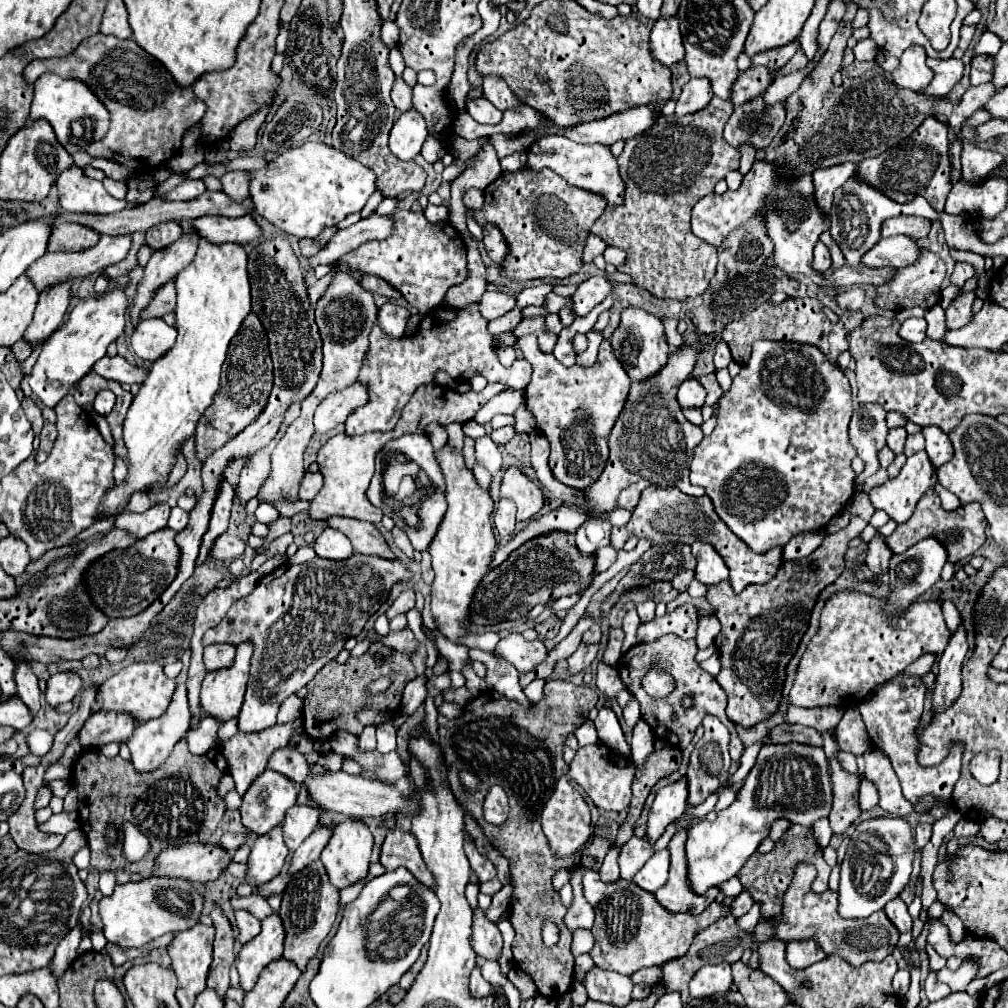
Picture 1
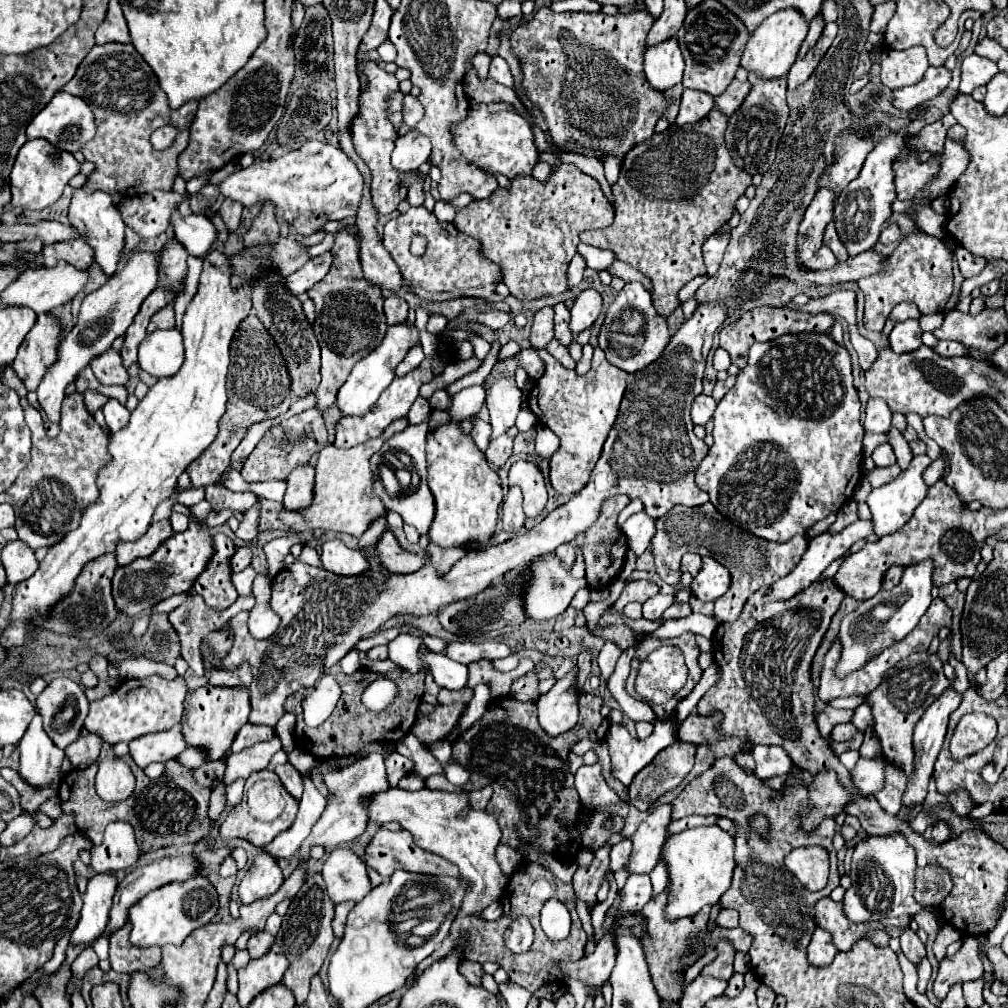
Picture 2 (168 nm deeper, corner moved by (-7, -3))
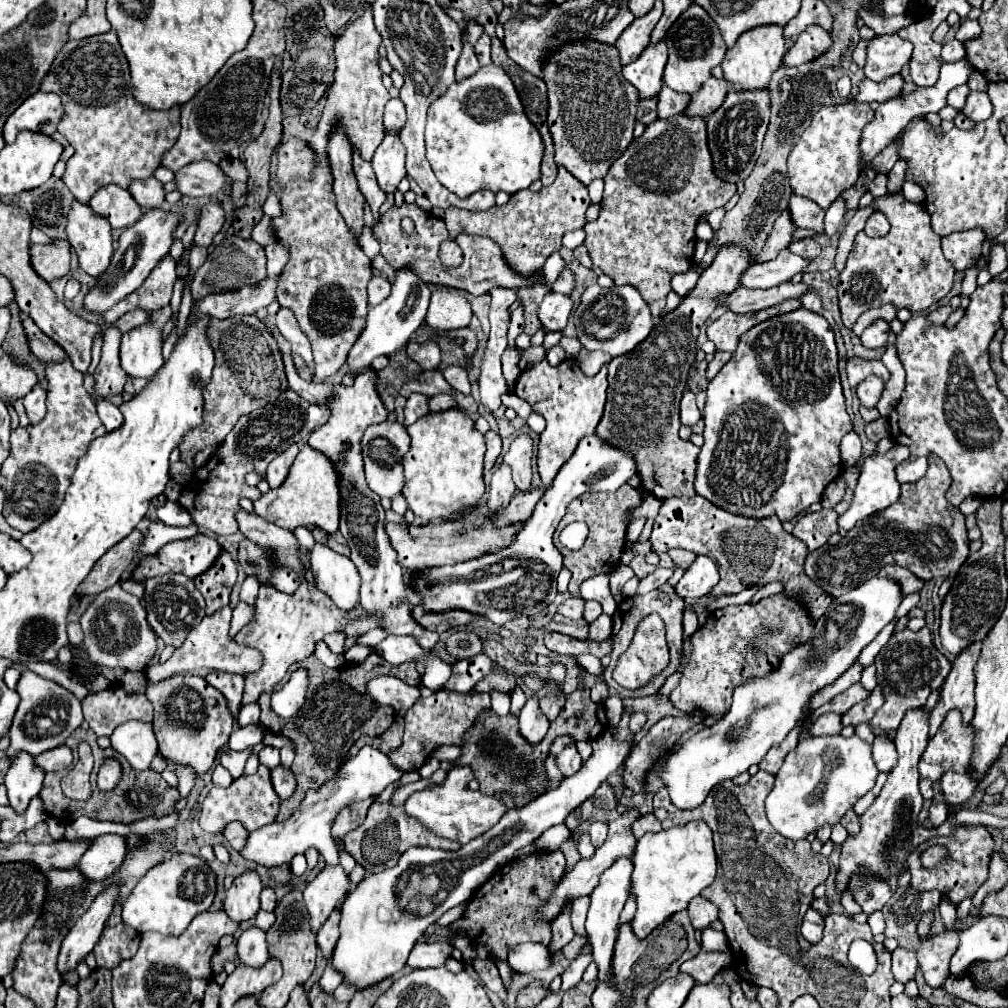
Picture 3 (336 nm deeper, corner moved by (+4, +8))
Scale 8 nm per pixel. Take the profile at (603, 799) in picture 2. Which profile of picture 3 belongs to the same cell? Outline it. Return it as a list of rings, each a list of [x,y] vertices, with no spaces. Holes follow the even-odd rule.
[[[568,746],[566,750],[562,750],[558,756],[556,756],[556,764],[560,768],[560,772],[564,776],[572,776],[578,772],[578,768],[582,766],[582,758],[578,756],[578,750],[576,746]]]

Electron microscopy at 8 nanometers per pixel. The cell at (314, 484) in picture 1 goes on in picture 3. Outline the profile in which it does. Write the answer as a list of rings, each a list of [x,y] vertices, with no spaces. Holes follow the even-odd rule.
[[[290,446],[288,450],[284,450],[282,454],[278,454],[266,470],[266,480],[270,484],[270,488],[278,488],[282,484],[282,480],[286,480],[288,472],[290,472],[290,464],[296,460],[298,456],[298,446]]]

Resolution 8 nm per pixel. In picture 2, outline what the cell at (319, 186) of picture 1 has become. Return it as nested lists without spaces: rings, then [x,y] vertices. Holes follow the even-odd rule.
[[[307,141],[301,149],[289,151],[277,161],[257,159],[251,167],[235,171],[219,183],[219,191],[223,197],[239,201],[245,207],[255,203],[261,205],[269,199],[289,225],[293,225],[301,235],[311,235],[327,221],[355,217],[361,201],[363,177],[339,147],[321,141]]]

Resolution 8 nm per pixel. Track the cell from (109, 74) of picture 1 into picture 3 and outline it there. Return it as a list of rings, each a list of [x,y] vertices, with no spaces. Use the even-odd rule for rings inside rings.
[[[114,30],[66,42],[40,90],[56,92],[62,98],[66,114],[58,132],[76,150],[66,162],[62,180],[82,204],[88,204],[90,196],[106,184],[128,188],[134,180],[152,178],[180,132],[180,106],[152,110],[136,104],[130,90],[130,66]]]

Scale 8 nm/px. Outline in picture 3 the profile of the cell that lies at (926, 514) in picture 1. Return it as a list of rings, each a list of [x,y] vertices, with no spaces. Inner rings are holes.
[[[930,456],[928,462],[930,466],[924,478],[912,484],[902,484],[898,504],[868,516],[862,524],[858,522],[836,546],[824,544],[810,552],[804,564],[806,576],[832,598],[838,598],[858,584],[874,578],[882,566],[892,562],[908,568],[920,580],[952,580],[968,558],[966,518],[960,508],[946,504],[946,492],[950,488],[950,472],[946,464],[942,464],[938,456]]]

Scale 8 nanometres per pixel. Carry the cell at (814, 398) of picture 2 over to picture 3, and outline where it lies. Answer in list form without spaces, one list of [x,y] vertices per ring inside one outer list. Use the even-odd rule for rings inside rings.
[[[806,308],[770,318],[758,326],[754,326],[750,332],[740,336],[738,348],[732,354],[732,358],[724,364],[724,368],[710,380],[706,388],[706,406],[704,406],[704,446],[698,454],[696,464],[696,482],[694,488],[700,496],[716,504],[718,508],[724,508],[730,514],[746,516],[746,518],[766,518],[766,516],[778,516],[782,522],[792,520],[800,512],[804,512],[814,502],[820,502],[824,488],[828,482],[836,480],[842,474],[842,460],[840,460],[840,440],[852,430],[852,420],[844,406],[844,394],[842,384],[838,376],[838,354],[836,354],[836,342],[834,332],[830,324],[820,316]]]

